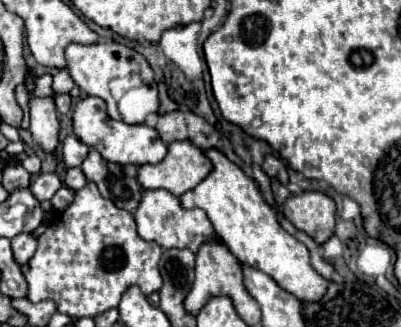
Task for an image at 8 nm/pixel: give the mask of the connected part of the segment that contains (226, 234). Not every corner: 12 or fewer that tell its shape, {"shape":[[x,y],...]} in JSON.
{"shape":[[217,149],[179,197],[201,207],[239,263],[303,303],[329,281],[257,183]]}

